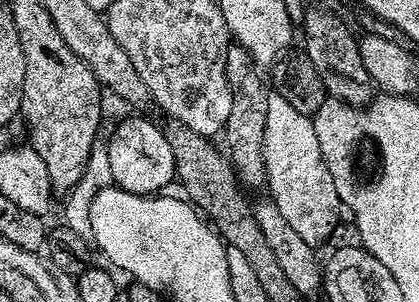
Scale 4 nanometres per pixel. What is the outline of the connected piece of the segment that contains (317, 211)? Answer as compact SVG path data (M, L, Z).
M273 93L268 97L268 122L264 124L264 165L269 198L303 241L315 249L329 239L329 246L334 249L361 244L362 238L353 222L338 223L338 214L344 211L342 198L336 193L336 181L332 181L328 165L324 165L313 118L296 113L284 97Z

